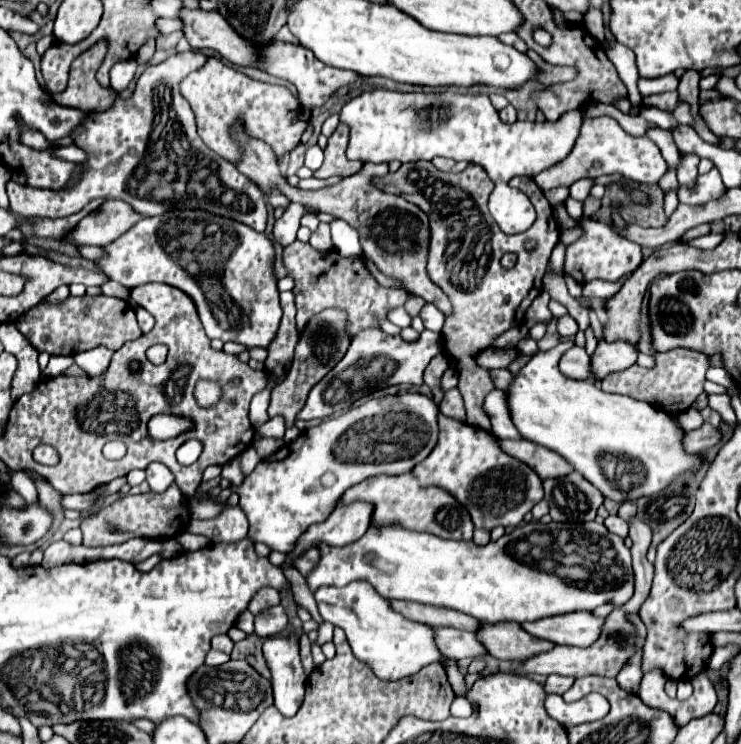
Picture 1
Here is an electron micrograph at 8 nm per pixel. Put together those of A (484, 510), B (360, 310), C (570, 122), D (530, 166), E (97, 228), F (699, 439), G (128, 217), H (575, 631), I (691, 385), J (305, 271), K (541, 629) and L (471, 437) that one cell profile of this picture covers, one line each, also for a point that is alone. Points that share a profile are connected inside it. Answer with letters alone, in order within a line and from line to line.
A L
B J
C D
E G
F
H K
I

